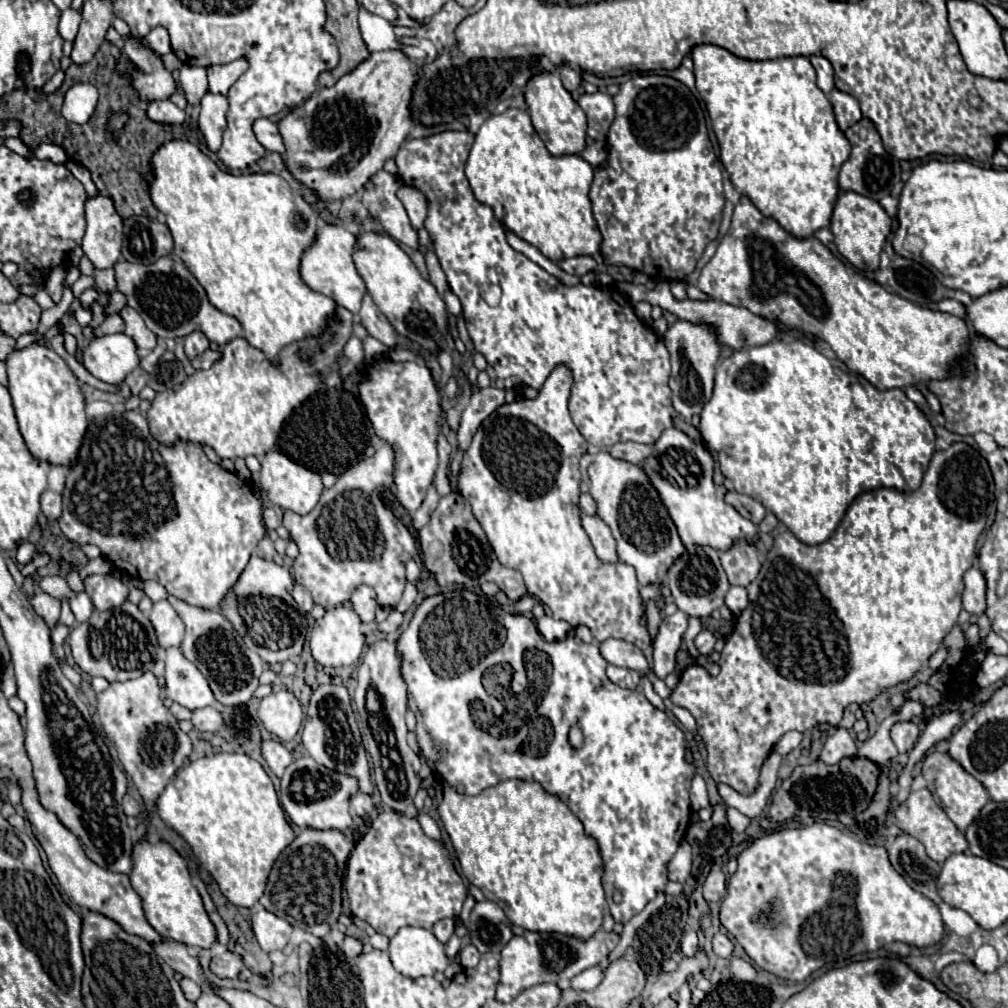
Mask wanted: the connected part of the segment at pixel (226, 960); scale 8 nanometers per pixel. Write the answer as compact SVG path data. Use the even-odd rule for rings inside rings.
M224 952L222 956L214 956L210 960L210 970L218 976L218 978L238 978L240 970L242 970L242 960L232 954L232 952Z

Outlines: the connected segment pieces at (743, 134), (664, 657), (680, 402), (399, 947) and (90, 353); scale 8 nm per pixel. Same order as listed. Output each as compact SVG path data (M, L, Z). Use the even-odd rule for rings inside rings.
M702 44L692 50L696 88L706 102L712 130L720 144L720 160L730 174L732 186L748 196L752 204L768 218L774 218L788 234L808 238L820 228L830 226L832 210L840 188L836 184L840 166L850 158L850 146L836 126L832 106L824 92L816 86L816 72L808 58L780 58L752 62L742 60L728 50Z
M676 610L672 616L664 616L658 636L654 638L654 674L664 680L676 668L676 652L680 650L682 636L688 628L688 616L682 610Z
M676 322L664 334L664 344L670 352L672 362L672 376L670 376L670 390L672 390L672 404L678 414L684 418L692 418L700 414L704 404L712 398L714 386L714 364L720 358L720 344L716 342L716 334L712 334L710 326L692 326L690 322Z
M400 928L394 938L390 938L388 954L392 960L392 966L410 978L420 978L420 976L434 976L434 972L444 972L448 966L448 958L444 954L444 944L436 940L432 930L424 928Z
M120 332L94 338L84 350L82 364L94 378L108 384L122 384L140 366L140 356L134 340Z

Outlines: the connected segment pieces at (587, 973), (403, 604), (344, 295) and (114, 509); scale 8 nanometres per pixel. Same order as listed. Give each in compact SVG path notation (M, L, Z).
M592 966L572 978L572 988L576 990L594 990L604 980L604 970L600 966Z
M406 582L406 588L404 588L404 594L402 594L402 600L394 606L394 610L398 612L406 612L418 598L418 588L414 586L414 582Z
M322 224L316 236L316 242L304 252L302 264L300 264L300 274L302 280L316 292L322 292L330 298L334 298L340 306L358 312L360 308L360 298L368 294L368 288L362 280L362 276L356 270L354 264L354 246L358 242L358 236L348 232L344 226L334 226L334 224Z
M112 412L108 416L102 418L94 418L90 422L90 428L86 432L84 444L80 448L80 456L76 466L70 468L68 476L66 476L66 488L64 488L64 516L60 516L58 524L60 530L76 544L96 544L102 554L112 560L112 564L120 570L126 572L130 576L136 576L140 580L156 580L158 584L162 584L168 594L172 594L174 598L190 604L190 606L198 606L204 610L220 610L220 604L224 602L226 594L234 588L234 584L238 582L240 574L244 572L258 540L264 538L266 528L262 522L262 504L260 500L252 494L252 490L246 486L246 482L242 482L234 472L224 470L218 464L212 464L204 450L200 446L192 446L192 442L180 442L180 446L176 448L166 448L160 446L160 442L156 442L152 438L152 434L148 432L148 422L140 412Z

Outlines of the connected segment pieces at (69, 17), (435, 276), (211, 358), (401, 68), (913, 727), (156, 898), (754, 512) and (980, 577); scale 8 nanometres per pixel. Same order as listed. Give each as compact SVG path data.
M72 8L64 10L62 12L62 18L60 18L60 26L58 26L60 36L64 40L70 40L72 42L74 36L76 36L76 32L78 32L78 24L80 24L80 12L76 12Z
M430 240L428 245L428 251L425 255L425 262L428 269L429 281L434 284L437 292L439 292L438 294L442 295L443 292L448 290L449 285L434 252L432 240Z
M206 350L200 358L196 358L196 360L192 360L192 366L194 368L202 368L202 370L208 370L214 362L218 362L222 358L222 354L220 352L214 352L214 350Z
M400 50L372 52L352 74L346 74L332 88L322 88L316 96L310 96L302 106L294 108L286 118L280 120L280 134L286 144L286 166L292 176L314 188L322 200L348 198L350 194L364 188L364 184L382 170L384 162L396 154L400 144L406 140L414 126L408 114L408 102L412 96L412 82L416 82L418 64L408 60Z
M916 722L895 724L891 728L890 736L900 754L910 752L916 738L918 738L918 724Z
M144 840L134 846L134 862L136 866L130 876L132 888L140 894L146 920L156 932L162 938L172 938L186 946L210 948L216 944L216 928L204 910L198 890L190 882L184 858L166 842L150 844Z
M732 490L726 494L726 502L730 506L734 506L734 510L738 510L752 524L760 524L760 520L764 518L764 506L750 496L744 496L744 494L738 494Z
M972 566L964 574L964 592L962 592L962 608L972 616L980 616L986 610L986 582L984 574Z

